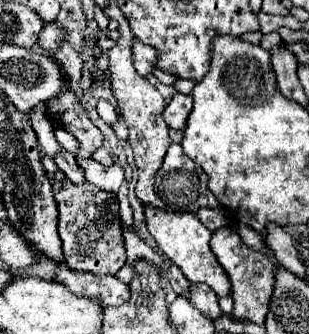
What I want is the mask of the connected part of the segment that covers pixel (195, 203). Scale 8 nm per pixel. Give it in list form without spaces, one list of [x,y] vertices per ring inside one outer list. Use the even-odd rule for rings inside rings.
[[[181,144],[169,146],[165,160],[155,178],[155,192],[163,200],[165,210],[171,210],[171,212],[193,212],[195,214],[203,206],[207,206],[207,208],[219,206],[217,198],[211,194],[211,190],[207,186],[207,174],[183,152]]]

